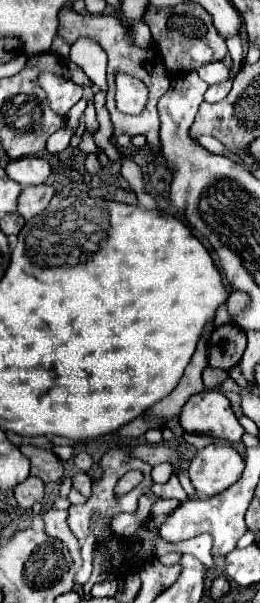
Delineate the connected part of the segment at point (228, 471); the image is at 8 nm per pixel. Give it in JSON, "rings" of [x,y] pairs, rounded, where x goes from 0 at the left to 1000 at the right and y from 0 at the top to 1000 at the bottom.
{"rings":[[[808,736],[746,756],[723,786],[754,816],[785,826],[808,826],[915,799],[931,779],[938,760],[915,753],[915,746],[885,740]]]}

